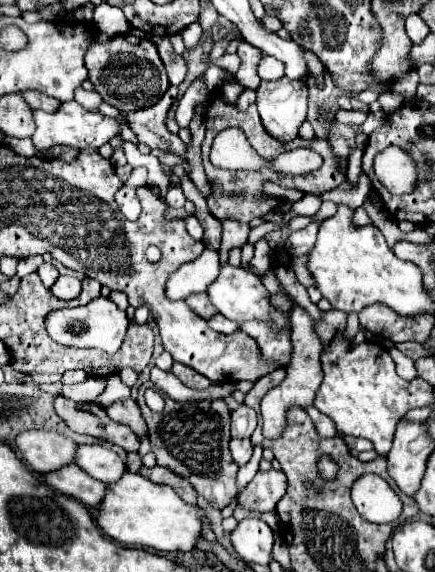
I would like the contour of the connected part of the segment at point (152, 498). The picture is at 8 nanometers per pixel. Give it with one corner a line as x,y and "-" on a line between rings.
126,471
118,483
106,485
102,505
98,505
96,523
114,541
128,547
144,547
156,551
190,551
200,537
202,509
184,503
172,487
146,481
142,475

